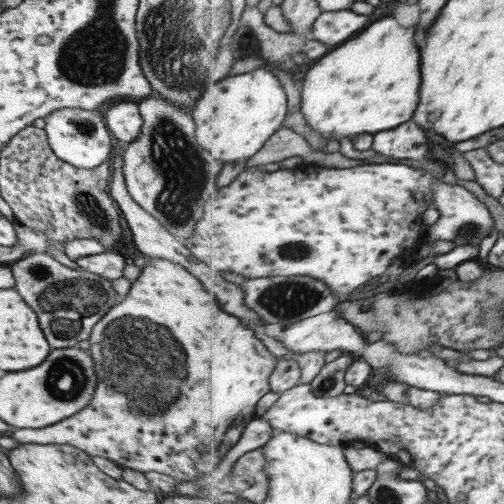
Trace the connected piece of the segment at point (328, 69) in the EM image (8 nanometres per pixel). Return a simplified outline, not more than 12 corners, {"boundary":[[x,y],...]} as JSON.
{"boundary":[[367,25],[305,74],[301,112],[328,139],[411,120],[415,28]]}

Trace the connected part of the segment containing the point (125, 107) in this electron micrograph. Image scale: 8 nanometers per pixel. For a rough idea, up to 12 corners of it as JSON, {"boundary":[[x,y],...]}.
{"boundary":[[136,101],[105,110],[105,126],[114,141],[126,144],[142,120]]}

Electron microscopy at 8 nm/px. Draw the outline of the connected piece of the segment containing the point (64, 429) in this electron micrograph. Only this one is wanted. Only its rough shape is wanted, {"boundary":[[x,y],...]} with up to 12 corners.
{"boundary":[[147,257],[87,406],[21,444],[229,493],[279,358]]}

